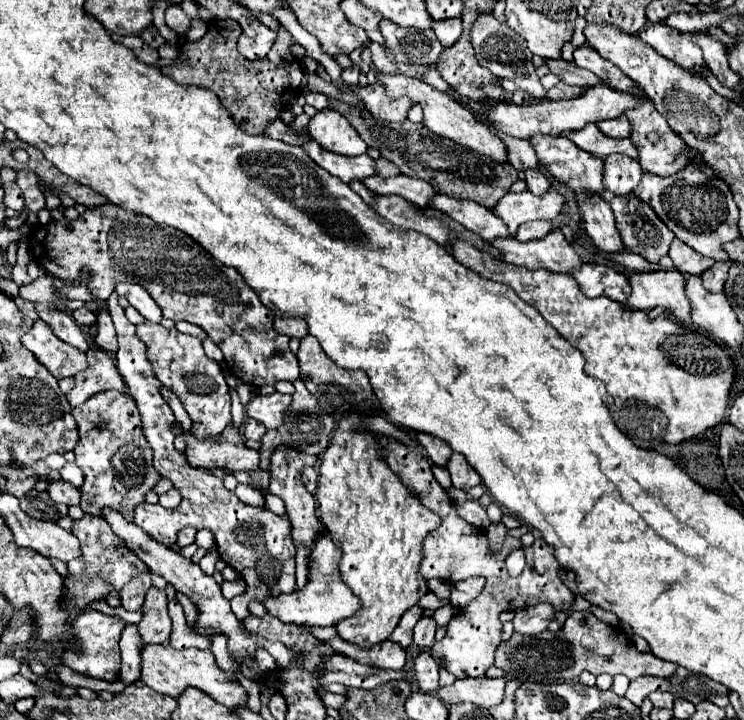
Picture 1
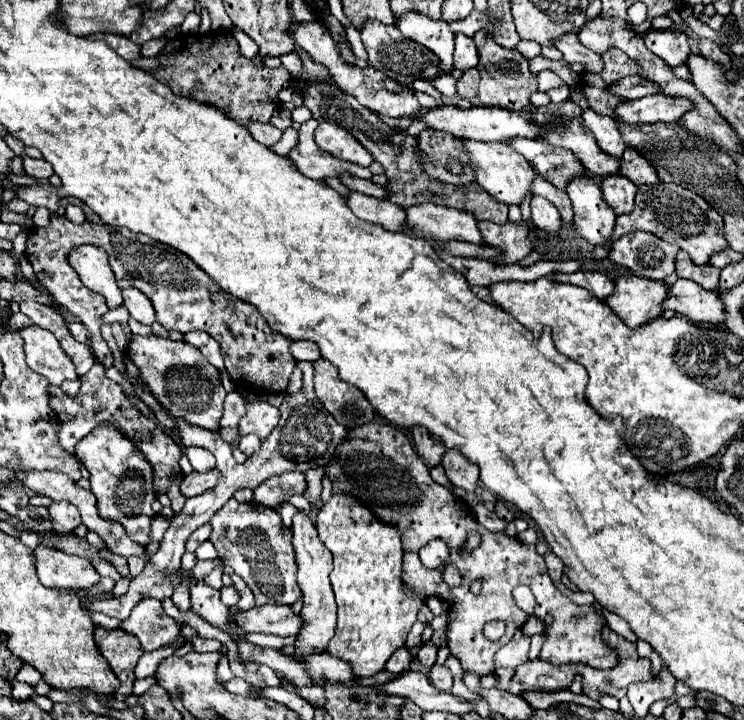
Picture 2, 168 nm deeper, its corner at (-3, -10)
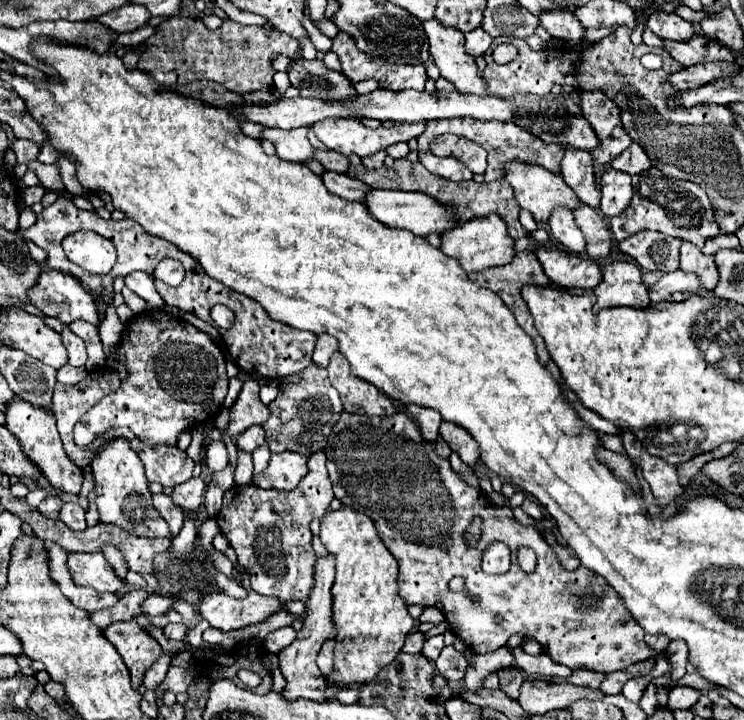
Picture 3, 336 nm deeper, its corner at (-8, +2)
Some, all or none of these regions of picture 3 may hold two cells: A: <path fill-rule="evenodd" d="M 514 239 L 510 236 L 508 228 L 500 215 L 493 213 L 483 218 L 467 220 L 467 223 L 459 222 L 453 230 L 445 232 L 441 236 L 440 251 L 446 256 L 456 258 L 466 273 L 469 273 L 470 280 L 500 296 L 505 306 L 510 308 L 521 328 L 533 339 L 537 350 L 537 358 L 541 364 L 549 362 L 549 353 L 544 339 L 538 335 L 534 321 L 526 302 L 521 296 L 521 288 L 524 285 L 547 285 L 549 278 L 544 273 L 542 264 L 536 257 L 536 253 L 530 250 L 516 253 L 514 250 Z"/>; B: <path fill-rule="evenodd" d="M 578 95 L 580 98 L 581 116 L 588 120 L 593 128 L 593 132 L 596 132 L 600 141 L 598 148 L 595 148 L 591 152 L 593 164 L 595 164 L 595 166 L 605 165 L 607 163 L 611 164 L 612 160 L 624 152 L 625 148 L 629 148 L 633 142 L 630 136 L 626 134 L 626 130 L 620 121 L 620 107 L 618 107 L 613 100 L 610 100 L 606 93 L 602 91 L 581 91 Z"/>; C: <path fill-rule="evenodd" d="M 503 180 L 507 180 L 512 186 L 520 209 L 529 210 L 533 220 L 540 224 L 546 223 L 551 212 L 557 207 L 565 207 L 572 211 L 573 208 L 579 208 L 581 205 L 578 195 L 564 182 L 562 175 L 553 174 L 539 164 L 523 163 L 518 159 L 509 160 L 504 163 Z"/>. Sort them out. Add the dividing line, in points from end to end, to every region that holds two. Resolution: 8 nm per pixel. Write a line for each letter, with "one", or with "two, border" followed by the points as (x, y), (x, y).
A: two, border (516, 253), (509, 262), (503, 265), (486, 267), (469, 273)
B: one
C: one

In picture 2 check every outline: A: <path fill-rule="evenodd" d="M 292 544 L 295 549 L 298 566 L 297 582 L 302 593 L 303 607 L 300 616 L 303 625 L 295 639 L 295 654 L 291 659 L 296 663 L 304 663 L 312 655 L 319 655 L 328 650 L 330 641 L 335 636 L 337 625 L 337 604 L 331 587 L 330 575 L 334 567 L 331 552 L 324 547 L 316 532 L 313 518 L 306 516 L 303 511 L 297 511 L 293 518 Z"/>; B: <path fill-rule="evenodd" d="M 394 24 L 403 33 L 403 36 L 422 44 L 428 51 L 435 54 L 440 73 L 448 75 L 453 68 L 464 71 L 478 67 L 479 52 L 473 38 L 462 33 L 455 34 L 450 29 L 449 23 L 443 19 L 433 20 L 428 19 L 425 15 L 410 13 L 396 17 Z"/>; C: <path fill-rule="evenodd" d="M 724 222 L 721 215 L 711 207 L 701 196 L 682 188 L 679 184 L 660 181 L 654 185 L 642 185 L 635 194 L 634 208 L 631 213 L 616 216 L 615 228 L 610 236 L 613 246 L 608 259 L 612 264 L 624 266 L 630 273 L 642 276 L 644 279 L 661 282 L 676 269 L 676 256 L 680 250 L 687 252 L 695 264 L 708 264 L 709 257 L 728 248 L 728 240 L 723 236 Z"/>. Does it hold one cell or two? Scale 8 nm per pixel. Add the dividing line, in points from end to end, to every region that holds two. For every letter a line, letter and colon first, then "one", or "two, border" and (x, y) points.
A: one
B: two, border (456, 34), (453, 41), (453, 65), (455, 67)
C: two, border (612, 244), (624, 234), (642, 230), (674, 243), (680, 249)

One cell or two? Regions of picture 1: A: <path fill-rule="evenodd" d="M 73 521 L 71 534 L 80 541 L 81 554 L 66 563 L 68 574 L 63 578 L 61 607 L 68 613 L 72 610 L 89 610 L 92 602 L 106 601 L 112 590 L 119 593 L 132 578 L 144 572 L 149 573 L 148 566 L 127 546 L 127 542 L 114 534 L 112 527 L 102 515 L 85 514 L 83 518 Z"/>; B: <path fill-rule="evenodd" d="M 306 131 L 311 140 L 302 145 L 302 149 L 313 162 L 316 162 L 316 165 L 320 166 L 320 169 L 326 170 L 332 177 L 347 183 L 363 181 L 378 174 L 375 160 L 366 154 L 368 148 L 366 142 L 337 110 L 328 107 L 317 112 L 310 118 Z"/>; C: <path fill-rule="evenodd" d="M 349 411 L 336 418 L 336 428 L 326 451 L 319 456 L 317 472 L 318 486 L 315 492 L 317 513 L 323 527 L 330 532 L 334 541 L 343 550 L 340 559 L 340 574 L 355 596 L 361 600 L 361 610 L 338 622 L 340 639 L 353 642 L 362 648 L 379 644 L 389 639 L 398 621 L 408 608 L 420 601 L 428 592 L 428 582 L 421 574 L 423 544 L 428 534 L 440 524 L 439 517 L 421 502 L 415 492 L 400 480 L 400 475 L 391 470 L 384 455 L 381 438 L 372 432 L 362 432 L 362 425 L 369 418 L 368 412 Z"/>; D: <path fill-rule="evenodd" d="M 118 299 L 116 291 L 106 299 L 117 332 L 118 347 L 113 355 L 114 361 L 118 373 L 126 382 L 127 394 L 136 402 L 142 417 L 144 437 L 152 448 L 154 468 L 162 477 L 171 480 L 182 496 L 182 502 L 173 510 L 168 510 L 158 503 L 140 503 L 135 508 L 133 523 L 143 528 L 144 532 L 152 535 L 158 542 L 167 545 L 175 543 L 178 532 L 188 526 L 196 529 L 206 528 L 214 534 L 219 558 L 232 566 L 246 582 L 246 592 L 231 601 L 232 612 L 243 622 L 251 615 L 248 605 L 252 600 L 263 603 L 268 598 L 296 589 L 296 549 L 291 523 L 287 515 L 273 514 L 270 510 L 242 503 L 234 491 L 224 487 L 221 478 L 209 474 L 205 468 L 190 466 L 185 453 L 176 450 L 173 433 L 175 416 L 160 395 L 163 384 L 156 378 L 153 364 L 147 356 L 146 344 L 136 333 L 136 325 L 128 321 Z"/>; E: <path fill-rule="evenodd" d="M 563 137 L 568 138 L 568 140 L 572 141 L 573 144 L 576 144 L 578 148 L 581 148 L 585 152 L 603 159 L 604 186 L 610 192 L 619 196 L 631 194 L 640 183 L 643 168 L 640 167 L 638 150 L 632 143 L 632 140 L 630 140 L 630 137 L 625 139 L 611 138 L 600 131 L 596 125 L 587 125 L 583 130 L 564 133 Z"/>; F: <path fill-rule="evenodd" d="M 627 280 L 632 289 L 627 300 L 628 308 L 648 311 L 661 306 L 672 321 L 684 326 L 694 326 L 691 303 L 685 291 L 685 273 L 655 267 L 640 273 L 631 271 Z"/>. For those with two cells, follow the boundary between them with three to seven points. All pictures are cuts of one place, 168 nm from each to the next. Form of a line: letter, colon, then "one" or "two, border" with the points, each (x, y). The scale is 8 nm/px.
A: one
B: two, border (311, 139), (321, 147), (334, 153), (344, 155), (365, 153)
C: one
D: one
E: two, border (603, 159), (609, 153), (618, 152), (629, 155), (637, 160)
F: one

